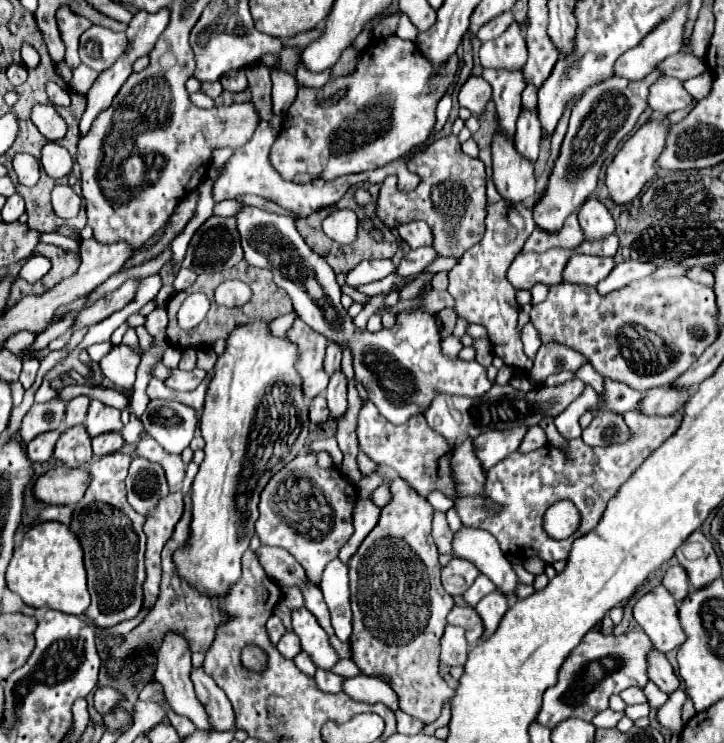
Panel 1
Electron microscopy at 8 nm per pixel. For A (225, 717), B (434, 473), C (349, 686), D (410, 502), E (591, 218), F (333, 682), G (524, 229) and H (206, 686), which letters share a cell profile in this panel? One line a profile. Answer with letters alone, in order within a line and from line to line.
A H
B
C
D
E
F
G

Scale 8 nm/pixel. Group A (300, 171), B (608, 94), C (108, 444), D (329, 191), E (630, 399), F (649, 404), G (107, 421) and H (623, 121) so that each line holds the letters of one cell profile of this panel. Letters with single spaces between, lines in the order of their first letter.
A
B H
C
D
E
F
G

